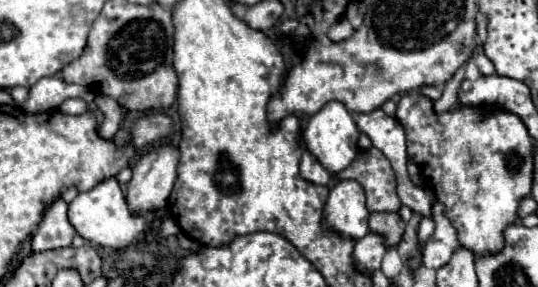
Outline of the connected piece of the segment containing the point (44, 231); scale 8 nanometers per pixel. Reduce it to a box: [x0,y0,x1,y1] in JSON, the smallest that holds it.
[32,197,76,251]

